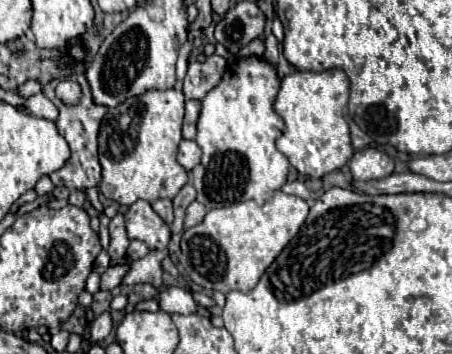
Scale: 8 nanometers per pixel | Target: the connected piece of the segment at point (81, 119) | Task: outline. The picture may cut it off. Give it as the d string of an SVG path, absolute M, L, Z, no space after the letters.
M74 75L72 79L78 81L78 85L82 89L82 97L80 97L80 101L76 105L66 105L64 101L60 101L56 97L56 93L54 93L54 87L58 85L56 79L44 87L46 97L60 109L60 117L56 119L56 127L58 127L60 135L68 141L70 151L72 151L66 165L62 169L54 171L50 175L50 179L52 179L52 183L56 187L64 185L68 189L90 189L90 187L100 185L100 175L102 175L102 167L100 167L100 161L98 161L98 129L100 129L100 121L102 121L102 117L106 113L106 107L92 103L92 93L90 93L90 87L88 87L88 81L86 81L84 75Z

